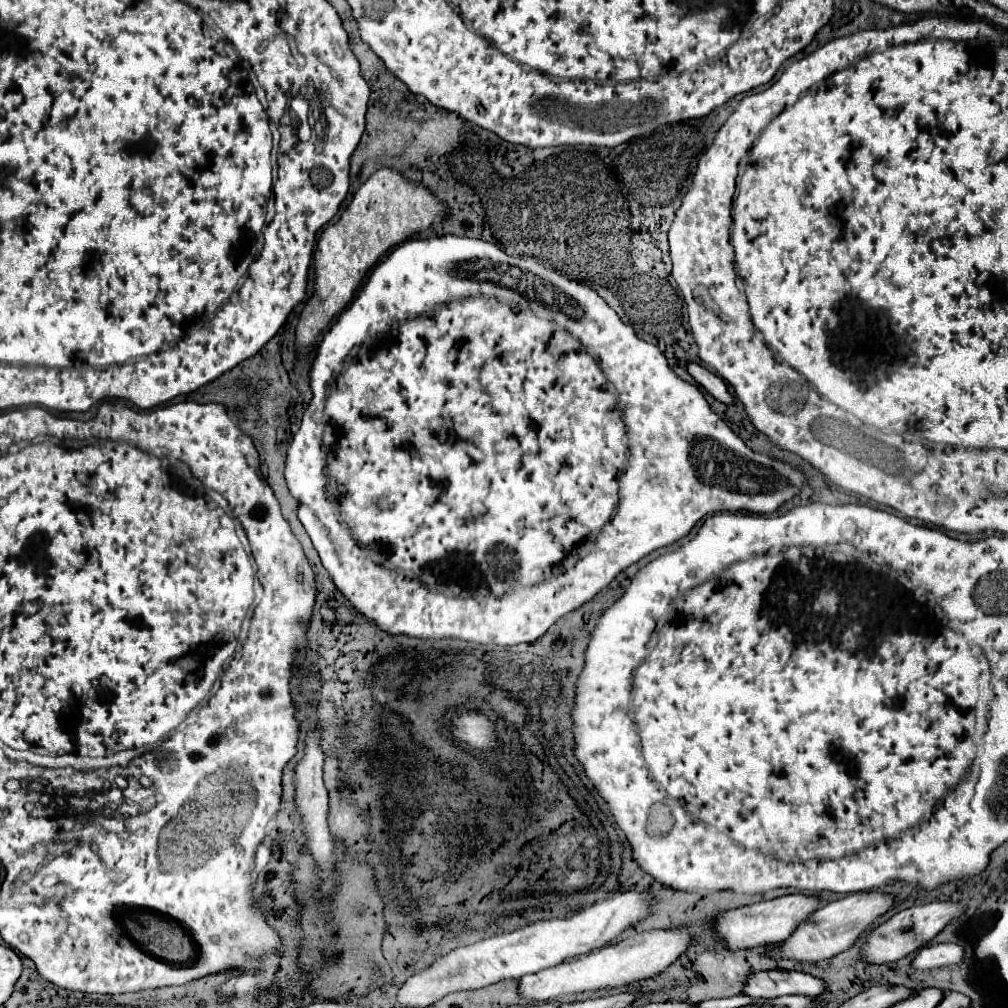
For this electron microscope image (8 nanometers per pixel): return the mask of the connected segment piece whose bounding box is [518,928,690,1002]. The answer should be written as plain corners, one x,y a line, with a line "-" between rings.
686,928
640,932
614,946
604,946
586,956
580,956
578,960
562,962
556,968
546,968
536,974
522,976
518,980
518,994
534,1002
552,1002
558,996
622,988
632,982
646,980
664,972
672,964
672,960
676,960
676,956
680,956
680,952
688,948
688,944
690,944
690,934

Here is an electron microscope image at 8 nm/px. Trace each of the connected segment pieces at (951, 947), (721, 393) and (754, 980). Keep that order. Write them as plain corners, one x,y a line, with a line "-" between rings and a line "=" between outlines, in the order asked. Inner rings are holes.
934,944
924,946
916,952
912,960
914,970
928,970
928,968
940,968
948,964
958,964
964,958
962,946
956,948
956,944
=
688,362
688,374
700,384
706,388
706,392
710,392
716,400
724,402
724,404
732,404
732,396
726,388
726,384
710,370
706,370
704,366
696,364
696,362
=
768,970
750,974
742,990
742,994
750,998
776,998
788,994
818,996
820,992
824,992
824,984
820,984
820,980
796,970

